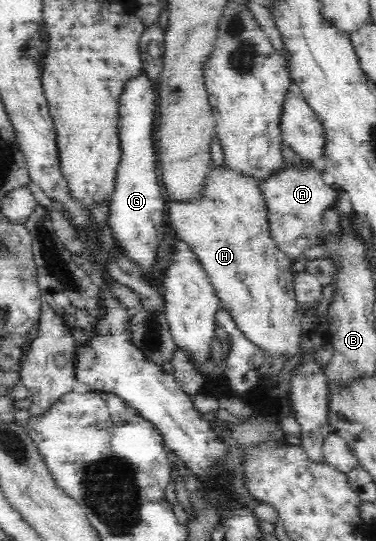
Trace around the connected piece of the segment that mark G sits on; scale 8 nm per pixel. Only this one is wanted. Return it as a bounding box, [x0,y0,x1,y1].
[107,76,165,278]

